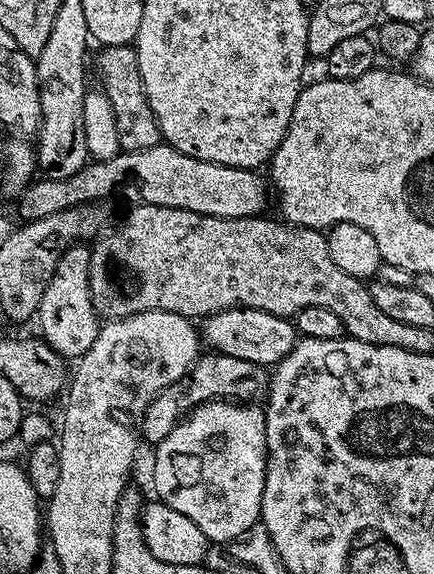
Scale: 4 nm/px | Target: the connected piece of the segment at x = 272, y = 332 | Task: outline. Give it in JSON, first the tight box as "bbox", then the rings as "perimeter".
{"bbox":[200,306,300,368],"perimeter":[[[237,306],[231,310],[221,310],[211,314],[200,326],[200,338],[211,351],[236,356],[236,360],[248,360],[257,366],[273,368],[298,343],[300,335],[294,329],[290,318],[281,318],[272,312],[253,310],[247,306]]]}

